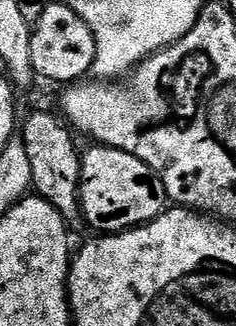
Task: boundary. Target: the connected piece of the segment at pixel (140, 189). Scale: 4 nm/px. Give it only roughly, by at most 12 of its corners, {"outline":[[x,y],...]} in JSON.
{"outline":[[91,146],[81,156],[81,216],[127,232],[168,207],[141,158]]}

